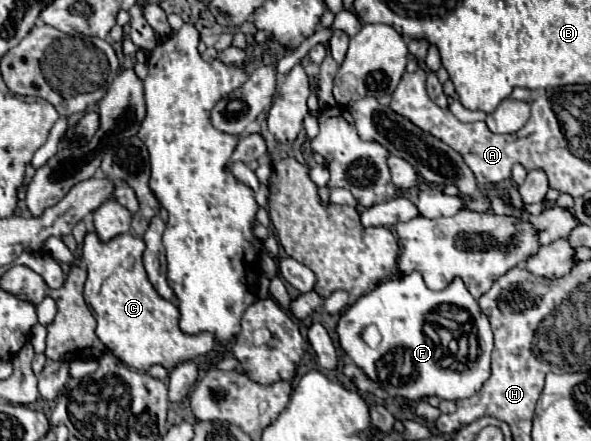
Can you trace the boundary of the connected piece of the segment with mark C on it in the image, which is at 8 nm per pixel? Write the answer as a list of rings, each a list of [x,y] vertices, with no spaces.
[[[95,232],[85,236],[83,260],[87,264],[85,302],[93,310],[97,320],[99,340],[129,368],[147,370],[159,364],[167,370],[173,366],[209,354],[213,348],[211,334],[187,336],[179,330],[179,310],[173,302],[161,298],[151,286],[143,268],[145,244],[131,234],[115,236],[109,242],[101,242]]]

